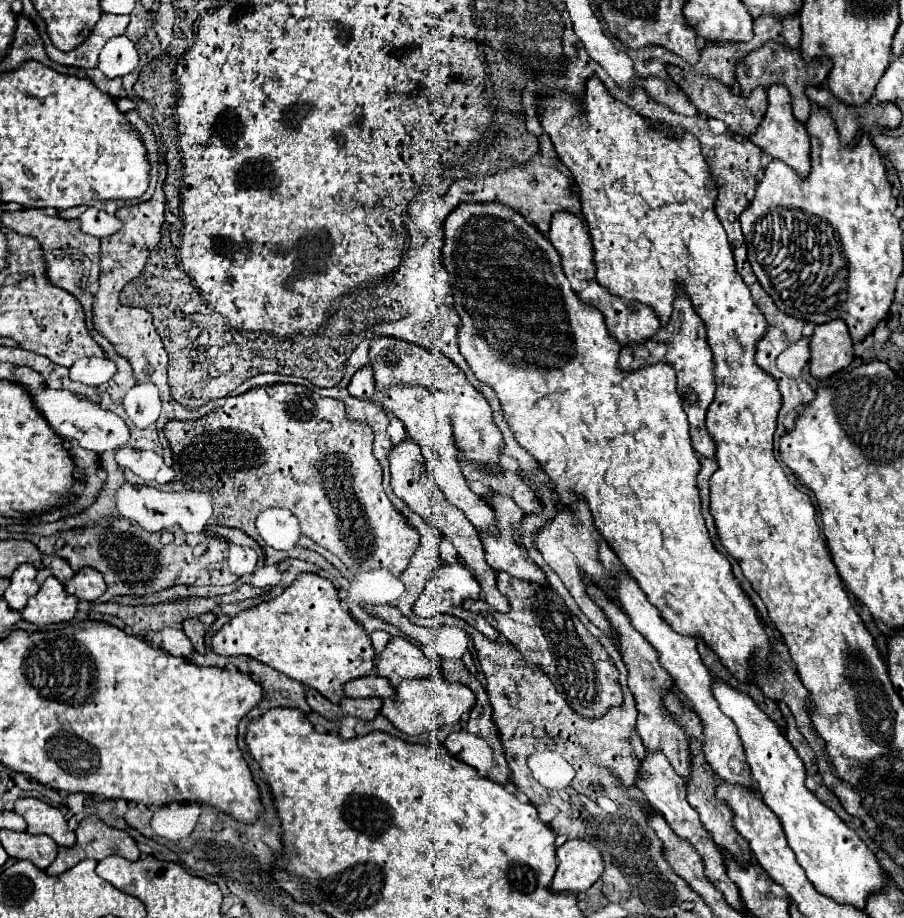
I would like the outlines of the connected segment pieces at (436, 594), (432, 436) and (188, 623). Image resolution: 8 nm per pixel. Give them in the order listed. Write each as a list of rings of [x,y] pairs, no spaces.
[[[458,560],[456,564],[448,564],[448,562],[442,562],[440,564],[440,570],[436,570],[436,574],[432,576],[432,580],[426,584],[426,588],[422,590],[420,598],[416,600],[414,604],[414,614],[420,616],[420,618],[432,618],[436,614],[452,614],[452,616],[458,616],[462,620],[466,620],[472,628],[476,628],[478,632],[482,632],[486,638],[492,638],[496,640],[498,638],[498,632],[490,626],[490,622],[480,616],[480,614],[474,614],[474,612],[468,612],[462,602],[468,600],[468,598],[474,598],[478,600],[480,598],[480,586],[472,574],[472,570],[462,562]]]
[[[362,366],[352,376],[348,392],[356,398],[376,402],[384,410],[388,410],[396,418],[400,418],[404,422],[404,428],[406,428],[408,436],[422,450],[422,456],[424,456],[426,468],[428,468],[428,478],[432,478],[440,486],[446,500],[452,502],[454,506],[458,506],[478,530],[492,532],[492,534],[496,532],[496,518],[492,514],[492,508],[488,504],[484,504],[484,500],[480,500],[470,490],[470,486],[464,482],[464,474],[460,470],[458,456],[456,456],[456,442],[454,442],[454,434],[452,434],[452,424],[450,424],[450,404],[444,398],[444,394],[430,392],[424,386],[408,386],[408,384],[398,384],[398,386],[390,386],[386,390],[376,390],[374,372],[372,372],[370,366]]]
[[[202,614],[202,616],[188,618],[188,620],[182,622],[182,630],[190,638],[190,642],[192,642],[192,646],[194,646],[196,652],[206,652],[204,634],[210,628],[212,622],[214,622],[214,616],[212,614]]]

